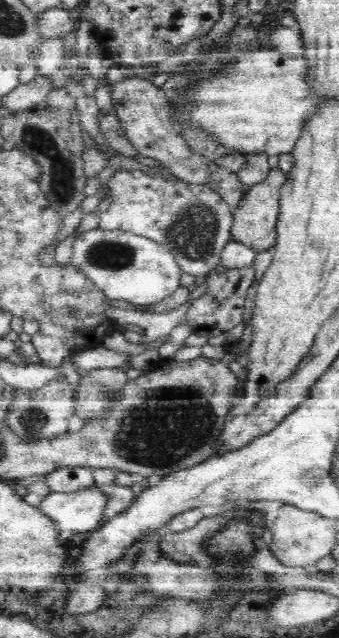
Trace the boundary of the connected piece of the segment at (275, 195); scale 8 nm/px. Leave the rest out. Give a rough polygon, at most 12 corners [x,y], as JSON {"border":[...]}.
{"border":[[275,168],[232,209],[231,236],[256,252],[275,246],[280,191]]}

